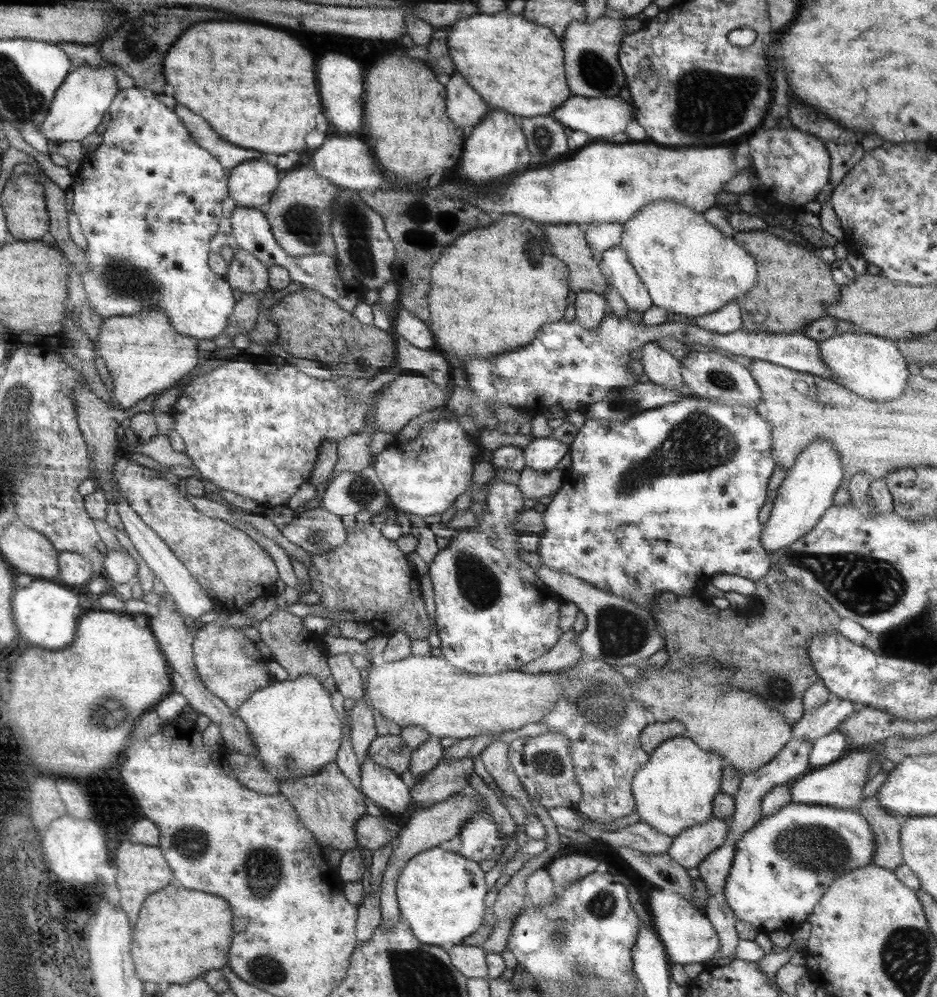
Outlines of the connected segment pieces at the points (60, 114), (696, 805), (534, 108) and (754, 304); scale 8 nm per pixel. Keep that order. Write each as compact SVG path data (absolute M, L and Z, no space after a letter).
M108 63L105 67L79 66L73 68L54 95L48 114L39 129L51 141L82 141L96 132L104 114L111 108L114 96L120 92L116 80L117 66Z
M686 735L666 739L666 742L649 753L649 761L645 762L633 778L633 797L637 801L636 810L641 814L641 821L672 839L690 830L692 826L710 822L713 818L713 798L721 792L720 780L724 759L723 756L698 746L694 739Z
M508 8L493 15L473 14L450 25L447 43L456 70L490 107L505 110L518 118L532 118L554 112L573 96L566 80L562 39L549 26L530 22L524 14L513 14Z
M739 231L732 236L742 246L746 246L746 250L750 250L750 254L754 254L754 258L758 258L757 262L759 276L757 284L737 298L737 303L743 314L743 328L748 332L768 331L773 333L803 333L813 320L824 318L827 315L825 308L839 302L841 297L841 288L837 282L834 282L831 266L824 262L820 257L816 256L813 249L809 249L799 243L793 242L767 231Z

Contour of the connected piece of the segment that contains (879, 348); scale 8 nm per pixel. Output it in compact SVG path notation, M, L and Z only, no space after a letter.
M843 332L820 340L820 357L834 375L833 382L862 398L876 402L888 402L898 398L911 376L908 363L898 348L897 342L884 337L858 332Z

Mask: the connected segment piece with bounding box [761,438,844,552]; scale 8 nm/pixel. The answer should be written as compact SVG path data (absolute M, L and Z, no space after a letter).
M814 439L797 456L795 463L788 469L786 478L778 488L773 500L772 510L762 531L761 543L767 552L791 545L823 517L826 509L832 506L834 494L843 485L844 467L835 446L826 439Z

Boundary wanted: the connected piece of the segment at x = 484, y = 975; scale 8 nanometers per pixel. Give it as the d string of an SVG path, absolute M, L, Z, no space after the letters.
M462 943L448 947L452 965L470 979L489 980L486 964L487 952L482 947L468 946Z

